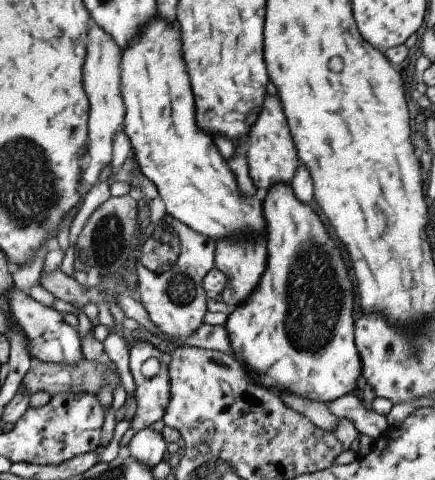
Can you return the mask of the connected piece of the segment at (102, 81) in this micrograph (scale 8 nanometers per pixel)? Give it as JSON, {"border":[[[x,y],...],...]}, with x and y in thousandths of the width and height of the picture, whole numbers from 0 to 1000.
{"border":[[[216,42],[202,46],[202,92],[189,140],[193,188],[205,204],[200,340],[189,354],[189,379],[202,392],[230,381],[234,354],[257,333],[262,283],[285,273],[290,223],[280,208],[280,192],[276,192],[278,113],[278,100],[257,83],[248,67],[239,67],[239,60],[230,58]]]}

